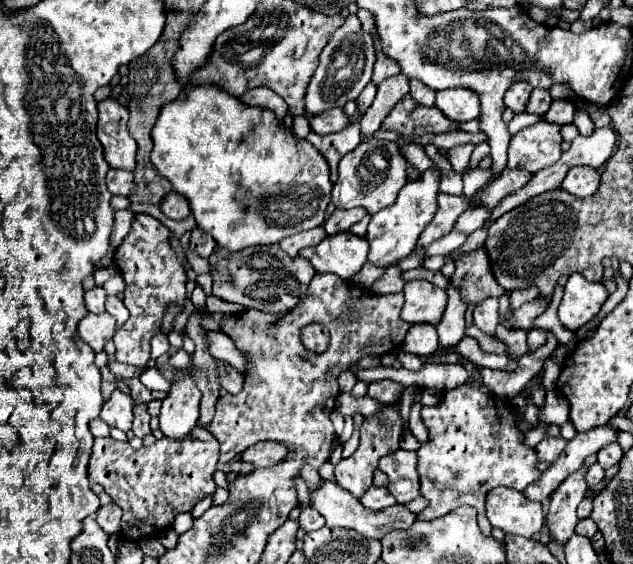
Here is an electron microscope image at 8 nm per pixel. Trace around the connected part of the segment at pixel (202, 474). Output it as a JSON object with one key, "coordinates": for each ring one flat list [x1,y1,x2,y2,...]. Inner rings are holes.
{"coordinates":[[195,427,183,441,163,437,155,441,151,447,139,447,139,449,133,449,129,443,121,443,111,437,99,437,93,443,87,471,89,471,89,479,99,483,105,489,105,493,123,509,123,519,121,519,123,539,139,543,143,539,159,535,163,529,169,529,179,513,191,513,193,507,203,497,215,493,217,485,213,481,213,473,217,471,217,459,219,459,217,439,207,429]]}

